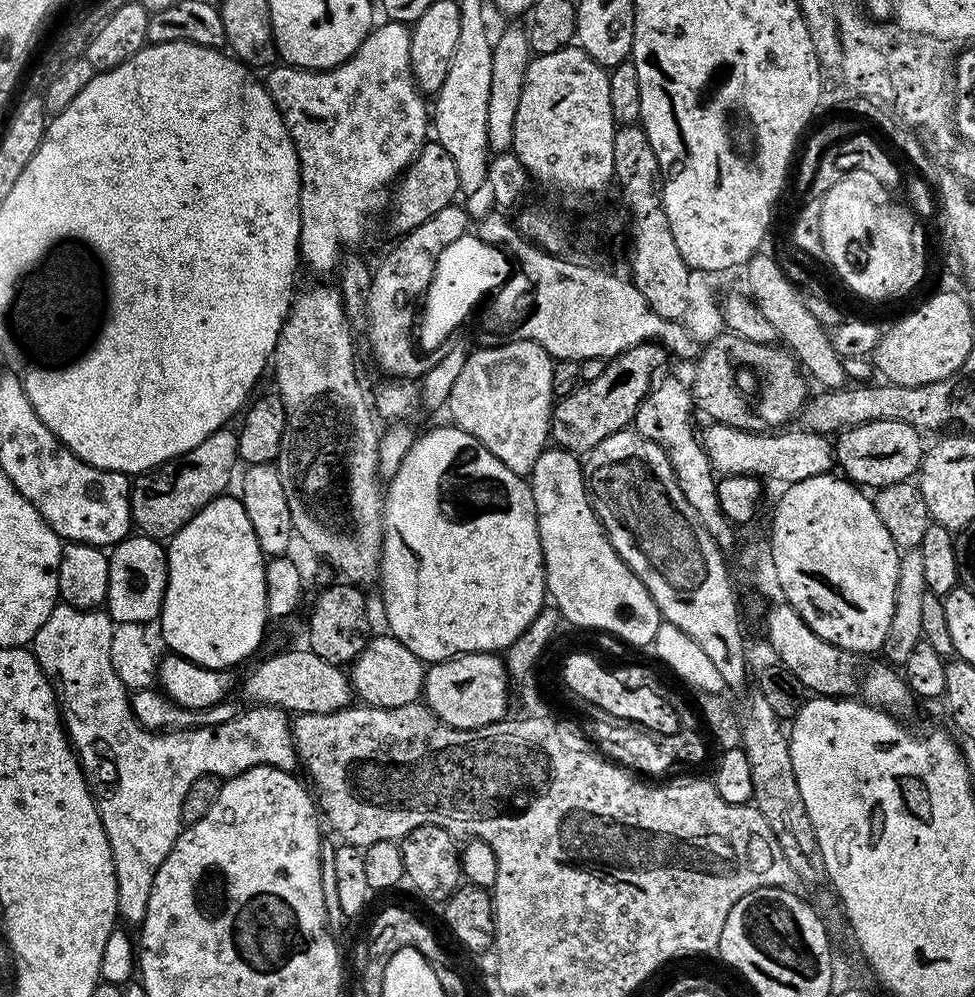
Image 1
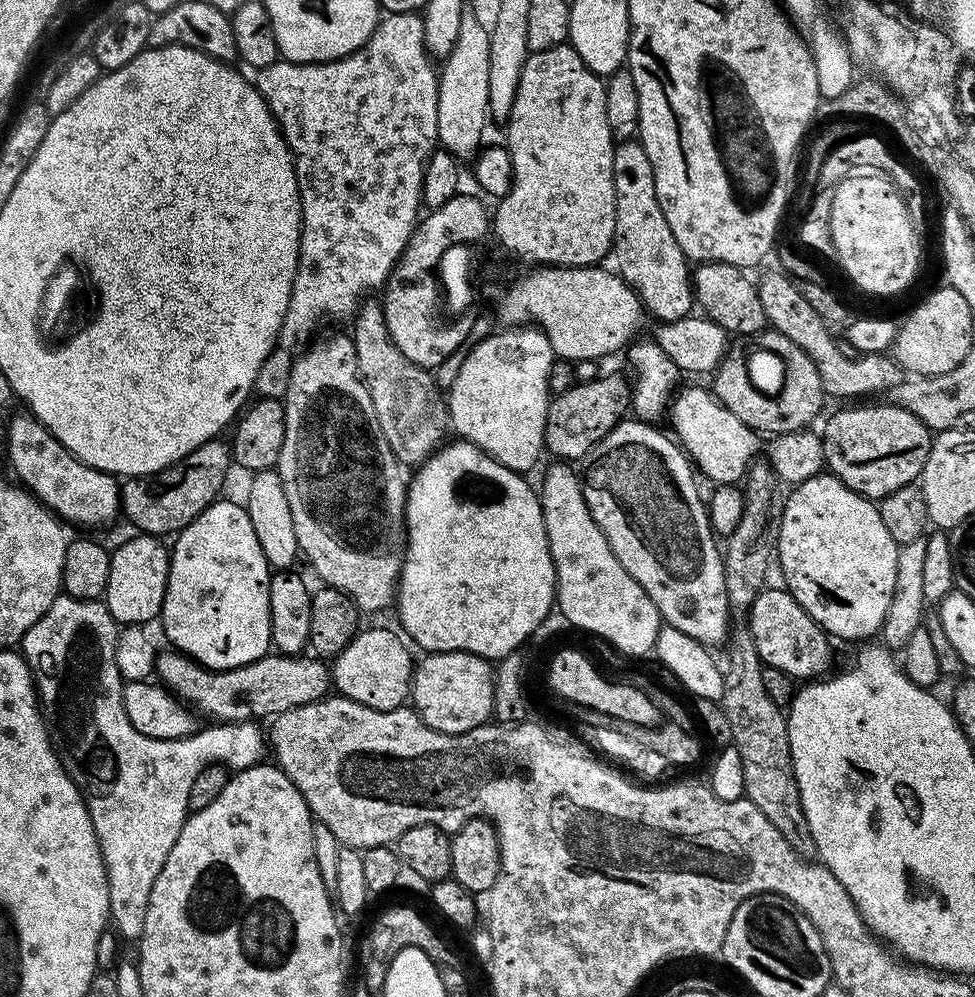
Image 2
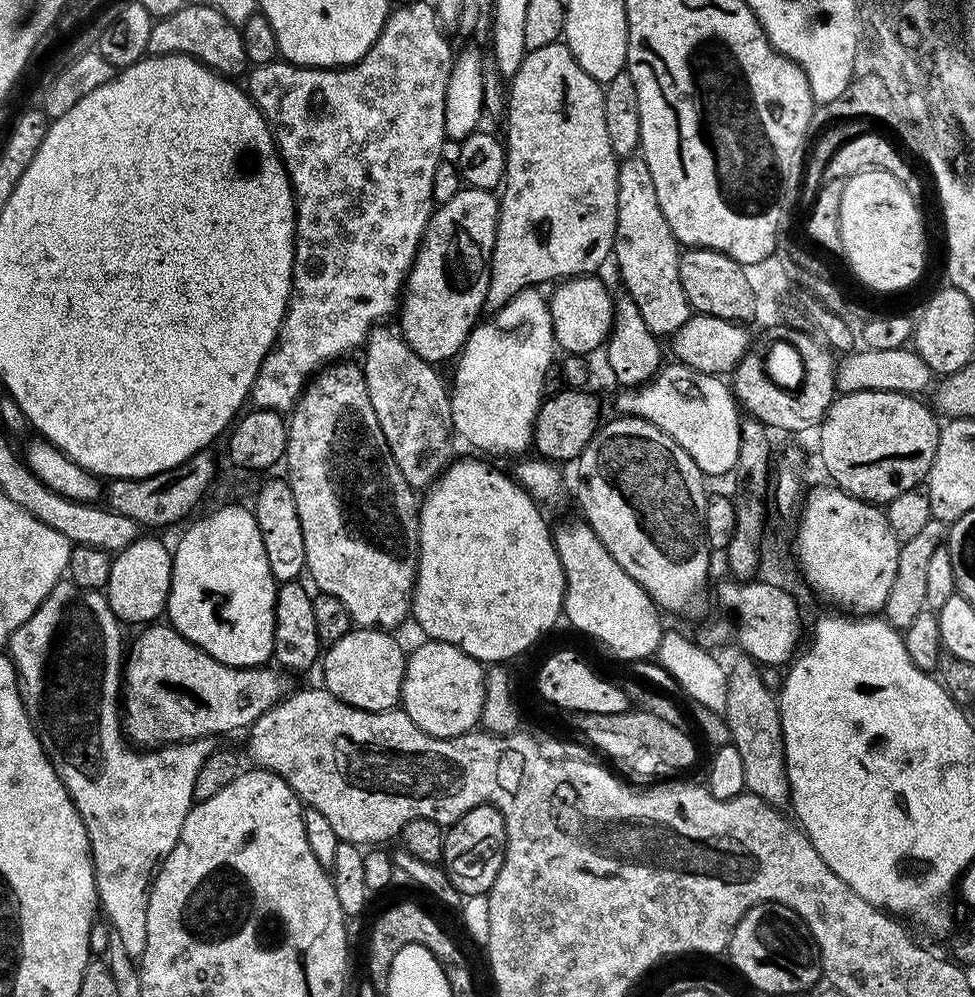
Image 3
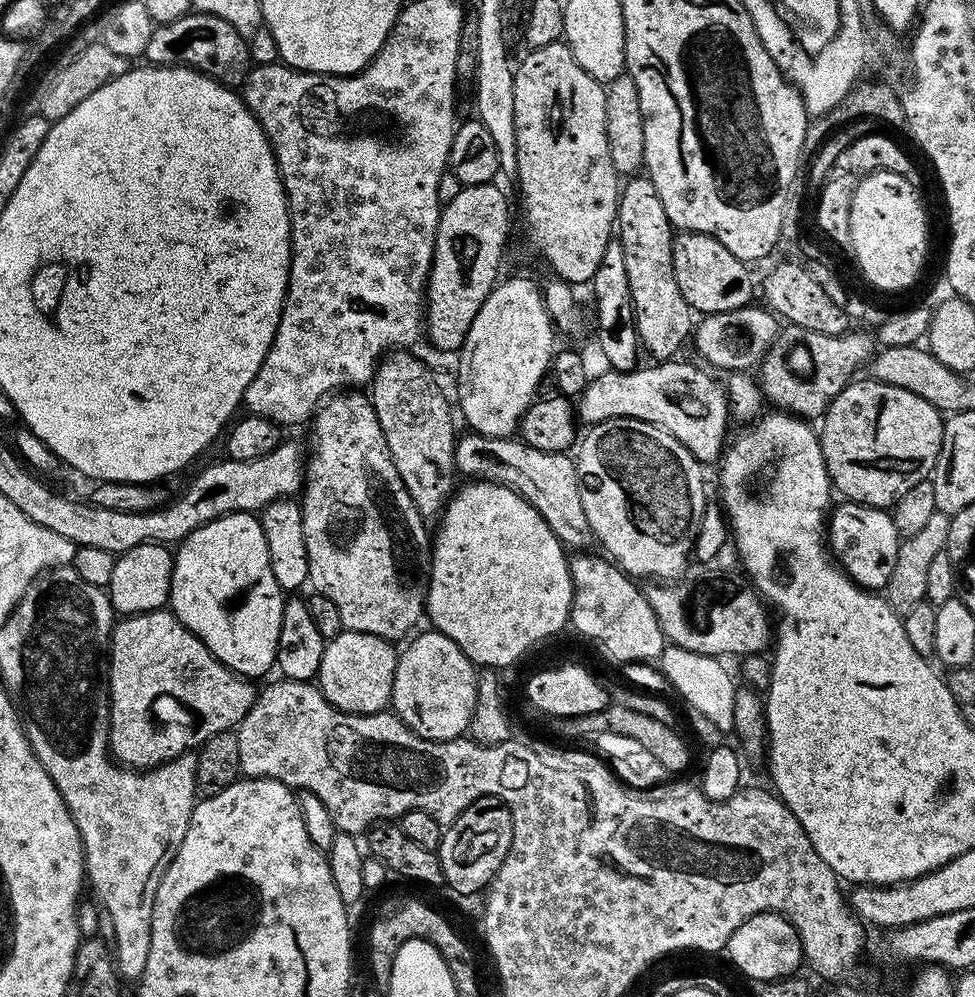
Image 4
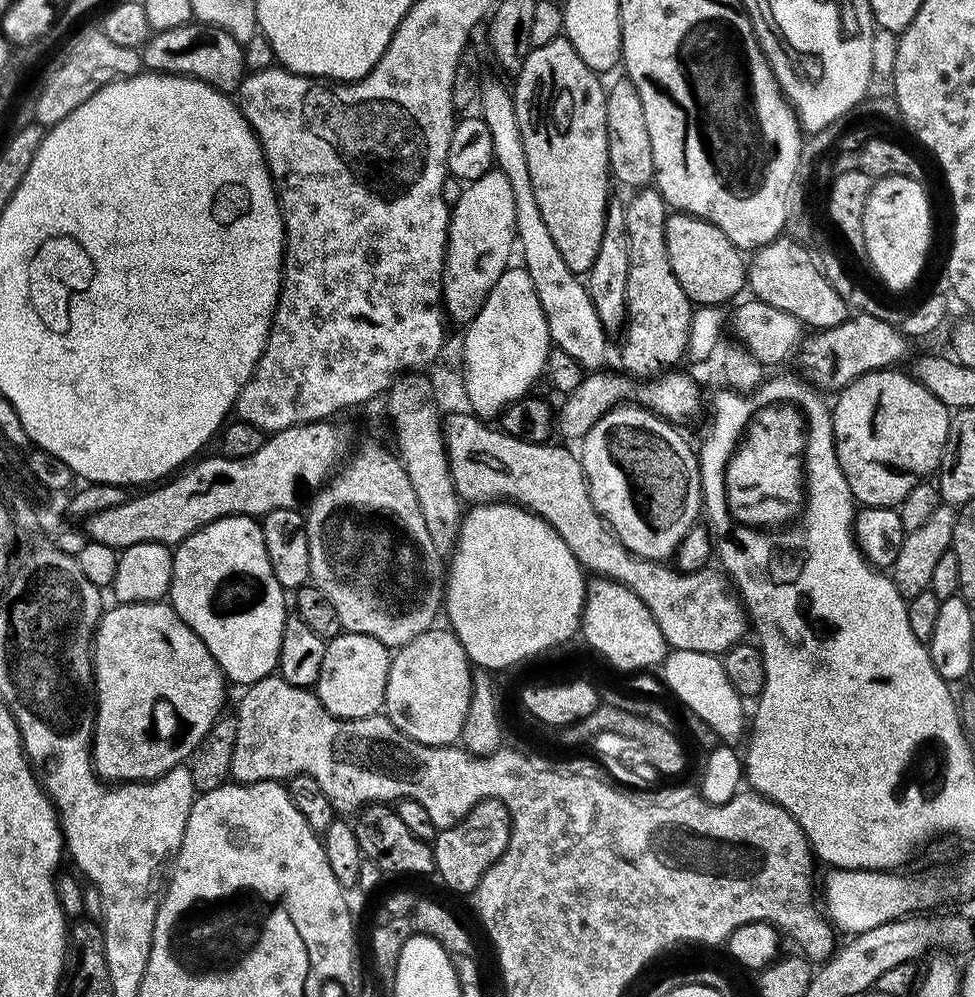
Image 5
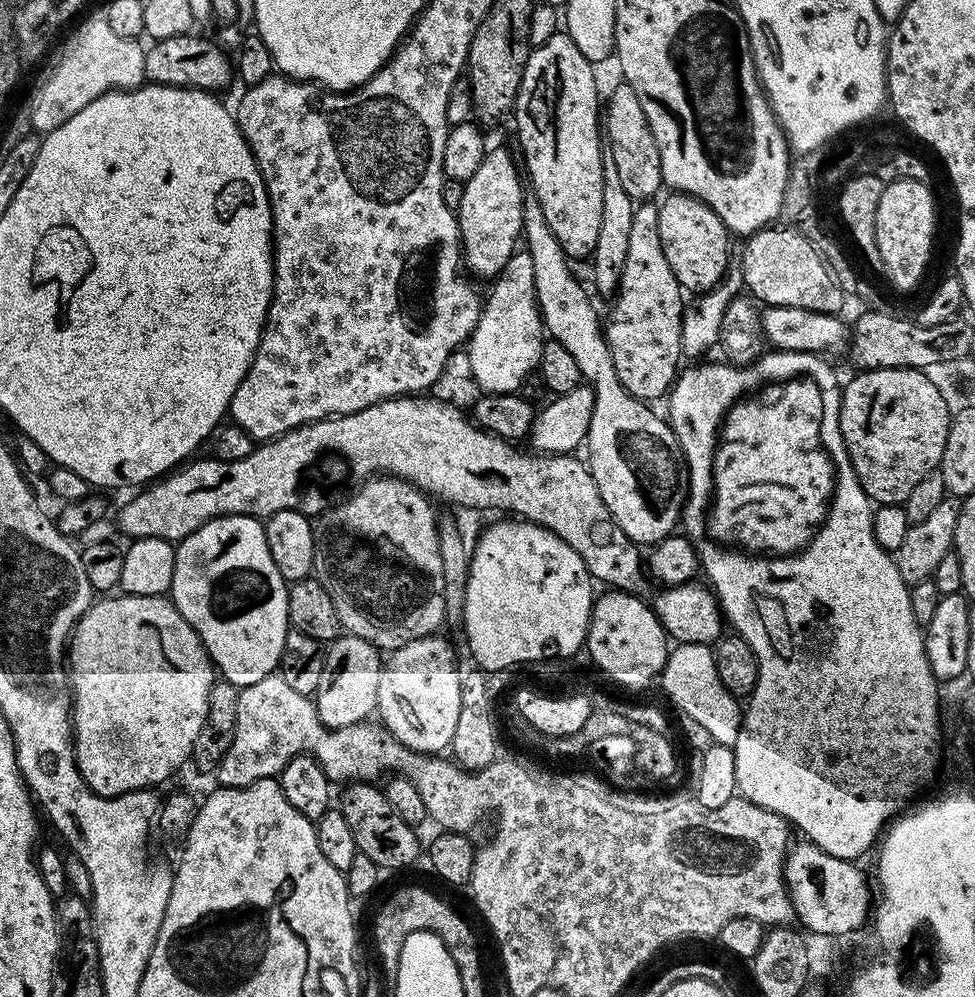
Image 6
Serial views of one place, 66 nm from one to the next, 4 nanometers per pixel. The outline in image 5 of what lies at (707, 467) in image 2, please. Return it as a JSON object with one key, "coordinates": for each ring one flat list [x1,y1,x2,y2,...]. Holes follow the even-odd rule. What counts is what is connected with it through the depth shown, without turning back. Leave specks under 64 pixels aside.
{"coordinates":[[669,370,640,383,619,371,616,371,617,373,604,371,589,371,584,380,578,382,578,387,563,397,564,405,558,408,554,428,557,433,561,432,565,436,565,438,563,437,565,441,579,442,583,440,585,434,594,426,594,422,598,422,598,418,602,418,607,412,611,412,613,408,618,408,625,402,635,402,639,407,649,409,656,415,663,416,669,422,692,420,700,412,702,388,687,371]]}

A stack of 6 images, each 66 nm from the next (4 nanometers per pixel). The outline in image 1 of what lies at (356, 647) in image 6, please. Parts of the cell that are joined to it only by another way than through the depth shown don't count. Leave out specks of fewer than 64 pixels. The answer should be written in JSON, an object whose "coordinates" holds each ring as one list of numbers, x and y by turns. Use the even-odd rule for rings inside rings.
{"coordinates":[[390,634,371,637,350,668,353,691,365,705,392,709,417,703,423,695,425,663]]}

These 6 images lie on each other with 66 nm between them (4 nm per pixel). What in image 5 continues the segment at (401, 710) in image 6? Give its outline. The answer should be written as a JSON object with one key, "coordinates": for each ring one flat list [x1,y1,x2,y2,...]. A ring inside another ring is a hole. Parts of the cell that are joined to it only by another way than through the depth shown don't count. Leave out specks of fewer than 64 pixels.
{"coordinates":[[430,627,391,657,383,711,412,740,435,748,455,745,470,706,472,670,459,638,447,627]]}

